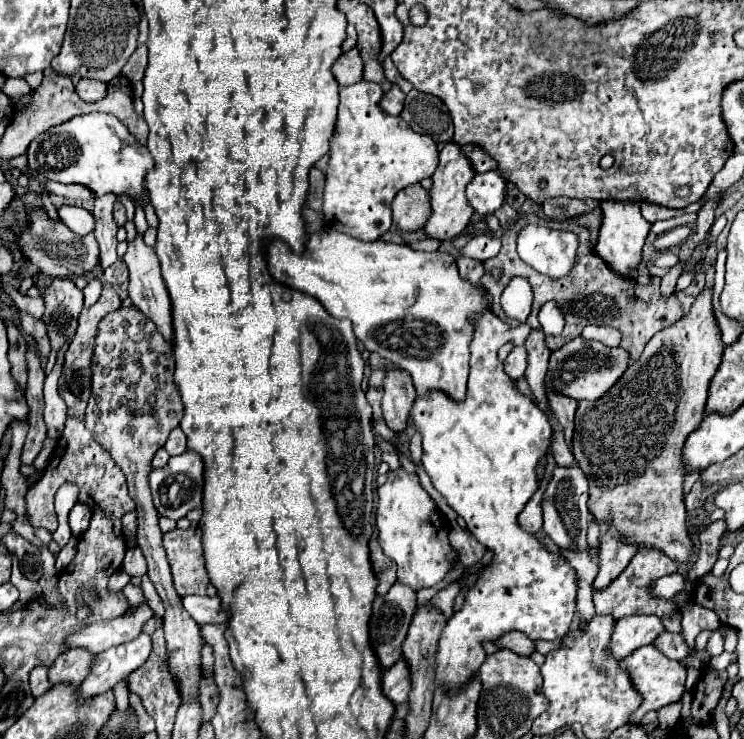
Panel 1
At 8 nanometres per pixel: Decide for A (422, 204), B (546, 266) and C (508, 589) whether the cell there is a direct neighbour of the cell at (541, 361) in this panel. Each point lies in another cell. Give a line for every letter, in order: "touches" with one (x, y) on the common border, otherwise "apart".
A: apart
B: apart
C: touches (528, 337)

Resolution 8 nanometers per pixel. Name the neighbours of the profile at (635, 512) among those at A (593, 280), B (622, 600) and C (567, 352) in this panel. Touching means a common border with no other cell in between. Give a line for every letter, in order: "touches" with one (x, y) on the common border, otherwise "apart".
A: touches (649, 340)
B: touches (660, 551)
C: touches (607, 390)

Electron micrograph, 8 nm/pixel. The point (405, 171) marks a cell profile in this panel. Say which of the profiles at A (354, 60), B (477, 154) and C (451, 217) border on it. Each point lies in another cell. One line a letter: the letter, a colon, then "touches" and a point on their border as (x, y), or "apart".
A: touches (351, 84)
B: apart
C: touches (436, 165)

